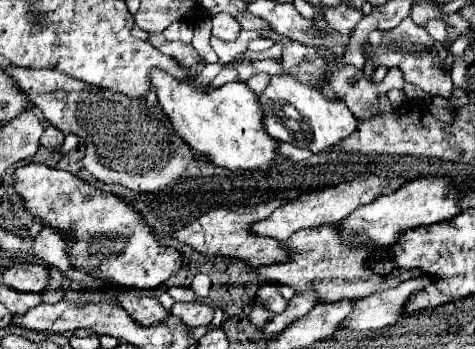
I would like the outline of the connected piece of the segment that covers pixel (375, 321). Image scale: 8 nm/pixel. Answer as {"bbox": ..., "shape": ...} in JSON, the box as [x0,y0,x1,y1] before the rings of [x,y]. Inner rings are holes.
{"bbox":[344,277,432,331],"shape":[[[432,277],[408,279],[402,281],[398,287],[356,299],[354,313],[350,315],[350,321],[346,321],[344,327],[350,327],[354,331],[374,331],[396,323],[406,313],[406,301],[416,291],[426,289],[432,281]]]}

